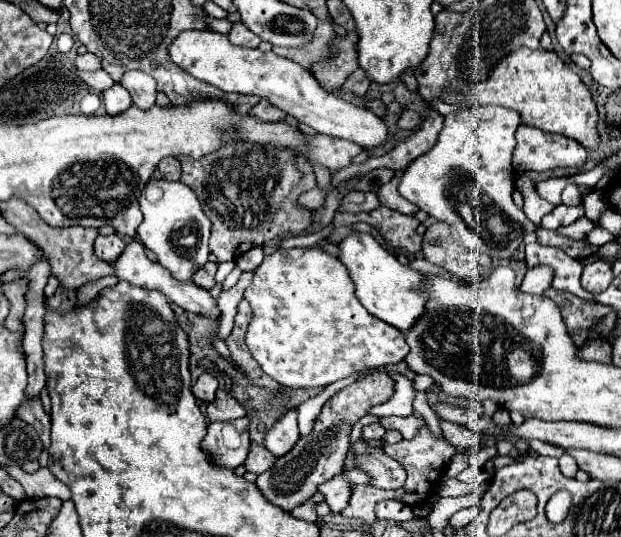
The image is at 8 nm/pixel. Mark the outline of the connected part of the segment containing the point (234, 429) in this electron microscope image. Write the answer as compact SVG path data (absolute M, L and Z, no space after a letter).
M244 416L232 422L208 424L206 438L202 438L202 450L210 456L210 462L220 468L238 468L244 464L250 452L250 420Z

